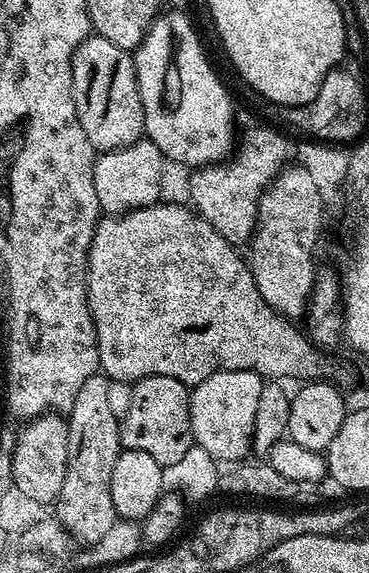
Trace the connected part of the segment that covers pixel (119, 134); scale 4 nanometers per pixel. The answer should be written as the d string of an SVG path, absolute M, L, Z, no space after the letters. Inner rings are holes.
M90 35L73 56L73 102L79 123L83 123L83 132L94 151L122 149L142 140L145 116L130 50L120 49L107 39Z

